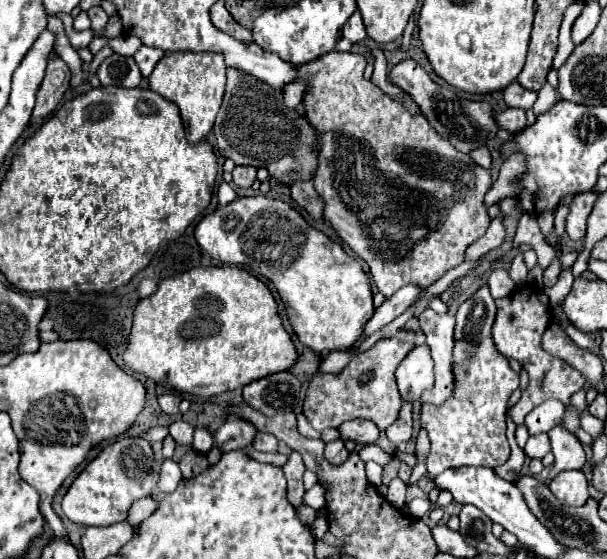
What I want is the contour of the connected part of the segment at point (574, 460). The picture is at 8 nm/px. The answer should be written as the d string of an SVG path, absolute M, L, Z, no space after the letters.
M558 427L550 429L548 435L550 435L550 441L552 441L552 453L556 457L554 469L552 469L550 477L545 481L546 485L549 486L550 479L552 479L552 475L556 471L584 467L586 465L586 453L584 453L582 443L574 435L570 435L568 431L564 431L562 427L560 427L560 433L558 433Z

